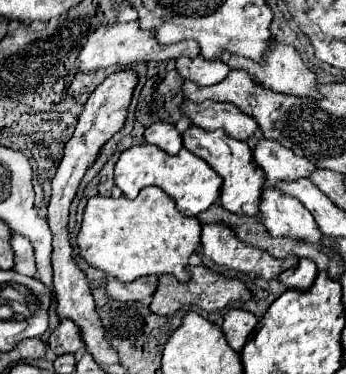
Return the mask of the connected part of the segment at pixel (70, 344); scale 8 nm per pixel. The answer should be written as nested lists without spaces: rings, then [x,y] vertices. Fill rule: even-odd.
[[[63,320],[59,324],[59,328],[51,332],[51,336],[49,336],[49,348],[53,350],[55,356],[75,354],[77,350],[83,348],[83,340],[81,340],[79,328],[73,322]]]

